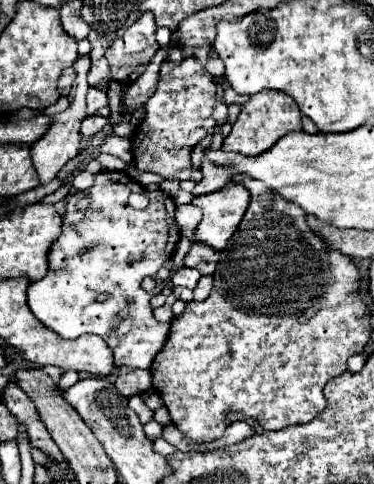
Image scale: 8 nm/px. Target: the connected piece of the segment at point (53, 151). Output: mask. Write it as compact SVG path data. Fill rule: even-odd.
M80 56L80 58L74 62L74 68L76 68L76 80L74 80L72 90L70 90L70 94L68 94L68 100L70 100L68 110L64 110L62 114L56 114L50 130L48 130L40 140L36 140L36 144L32 146L34 168L36 168L38 178L40 178L42 184L48 184L50 180L54 180L56 174L58 174L58 170L60 170L68 160L72 160L74 156L78 156L78 152L82 150L80 124L82 124L82 120L86 118L86 92L88 92L86 76L88 76L88 70L90 70L90 56Z

